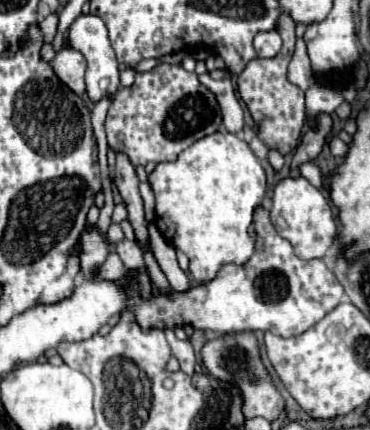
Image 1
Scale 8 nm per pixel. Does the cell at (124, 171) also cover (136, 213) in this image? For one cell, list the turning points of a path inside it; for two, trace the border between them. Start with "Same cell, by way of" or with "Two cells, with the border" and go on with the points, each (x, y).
Same cell, by way of (136, 209)

